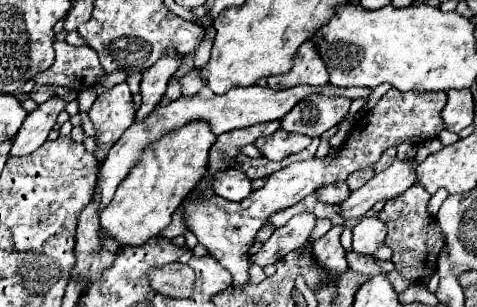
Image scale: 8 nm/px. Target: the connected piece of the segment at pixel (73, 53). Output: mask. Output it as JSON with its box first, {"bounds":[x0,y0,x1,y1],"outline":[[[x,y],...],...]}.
{"bounds":[34,41,126,93],"outline":[[[54,41],[54,49],[56,61],[50,69],[42,71],[40,75],[34,75],[34,91],[44,85],[62,85],[80,93],[82,89],[88,89],[98,83],[106,89],[112,89],[126,79],[124,71],[104,73],[104,69],[98,65],[96,51],[92,51],[88,45],[74,47],[66,41]]]}

